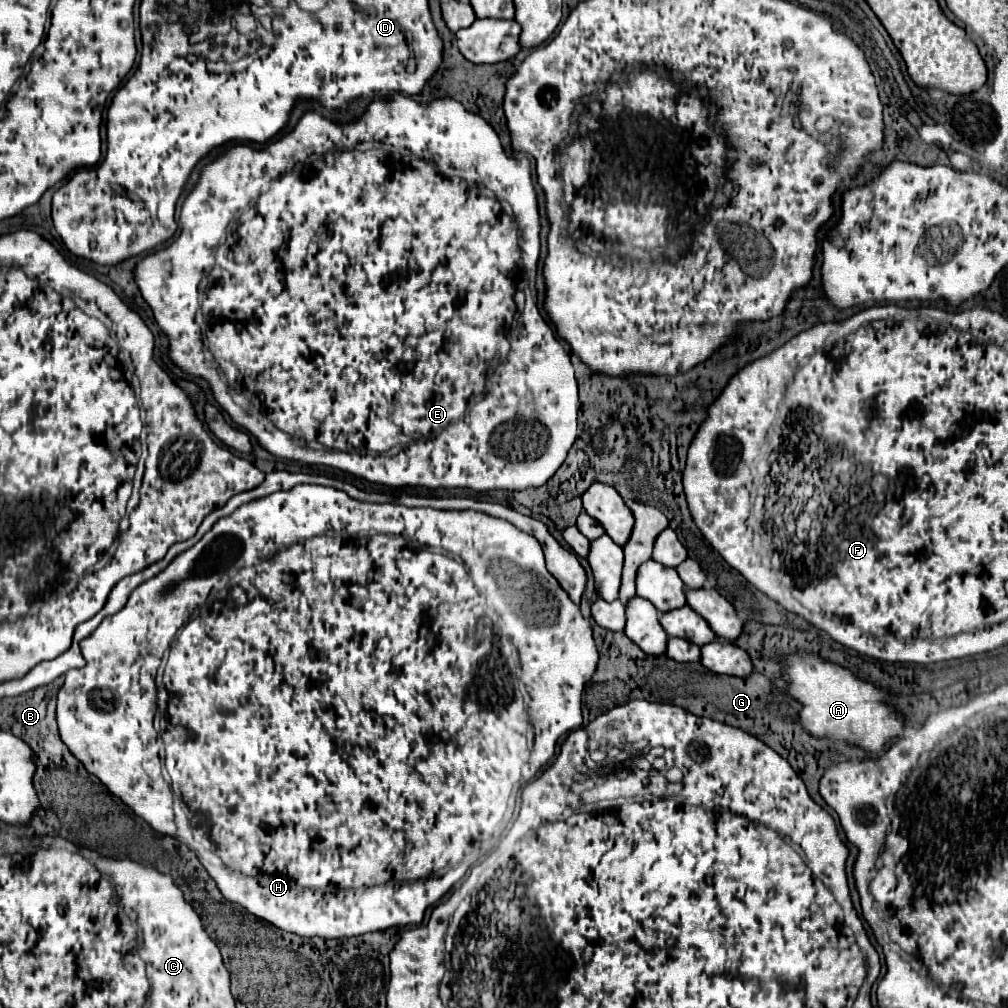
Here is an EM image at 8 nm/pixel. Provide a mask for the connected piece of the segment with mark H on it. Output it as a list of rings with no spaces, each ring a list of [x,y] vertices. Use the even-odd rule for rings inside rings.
[[[300,484],[300,486],[294,486],[292,490],[276,492],[268,498],[254,500],[250,504],[240,506],[230,516],[218,520],[212,526],[212,530],[206,532],[204,538],[200,542],[196,542],[188,552],[178,554],[168,564],[166,570],[162,570],[158,576],[154,576],[148,582],[144,582],[142,586],[138,586],[130,594],[126,606],[120,612],[116,612],[114,616],[108,616],[86,640],[82,640],[80,646],[82,646],[82,656],[86,660],[86,666],[80,668],[80,670],[70,670],[66,674],[64,686],[58,692],[58,728],[60,728],[62,742],[68,746],[68,750],[84,764],[84,768],[90,774],[100,778],[100,782],[106,784],[108,790],[114,796],[118,796],[140,818],[144,818],[156,832],[176,836],[180,842],[188,844],[196,852],[198,860],[208,870],[208,874],[214,878],[214,882],[218,884],[218,888],[220,888],[220,892],[224,894],[226,900],[244,906],[250,914],[254,914],[262,920],[268,920],[270,924],[274,924],[274,926],[278,926],[286,932],[306,936],[306,938],[314,938],[314,936],[318,936],[318,938],[350,938],[350,936],[360,936],[360,934],[366,934],[366,932],[386,930],[386,928],[392,928],[392,926],[420,924],[422,918],[424,918],[426,908],[436,904],[466,874],[466,870],[478,858],[490,853],[497,846],[500,839],[503,838],[503,835],[507,834],[503,833],[505,832],[503,830],[508,831],[512,827],[520,811],[522,800],[521,795],[517,794],[521,794],[525,785],[535,778],[540,768],[546,762],[550,762],[550,758],[554,756],[554,748],[556,748],[558,738],[572,732],[574,728],[582,726],[582,692],[584,692],[586,682],[592,680],[592,674],[594,674],[596,664],[598,664],[598,650],[596,650],[596,644],[594,644],[594,638],[592,638],[592,626],[590,626],[588,620],[584,620],[580,616],[580,608],[568,598],[568,594],[562,590],[558,580],[546,570],[542,546],[538,544],[538,540],[534,536],[514,528],[506,520],[492,518],[488,514],[474,512],[474,510],[446,512],[446,510],[434,510],[434,508],[406,508],[406,506],[398,506],[398,504],[372,504],[372,502],[354,500],[348,494],[344,494],[340,490],[334,490],[334,488],[310,486],[310,484]],[[182,622],[188,624],[188,630],[192,630],[192,642],[194,642],[190,646],[192,678],[166,678],[164,684],[166,684],[166,690],[168,690],[168,698],[184,698],[184,700],[182,700],[182,706],[176,704],[174,710],[168,710],[166,730],[162,734],[158,734],[156,728],[154,728],[154,716],[156,716],[156,708],[158,708],[156,706],[156,684],[158,686],[162,685],[163,673],[157,673],[156,675],[156,672],[158,672],[160,660],[162,660],[161,669],[165,667],[169,656],[169,649],[166,650],[166,648],[170,646],[176,632],[184,626]],[[428,754],[434,754],[436,762],[428,764]],[[162,766],[166,766],[166,770],[168,770],[170,784],[162,776]]]

